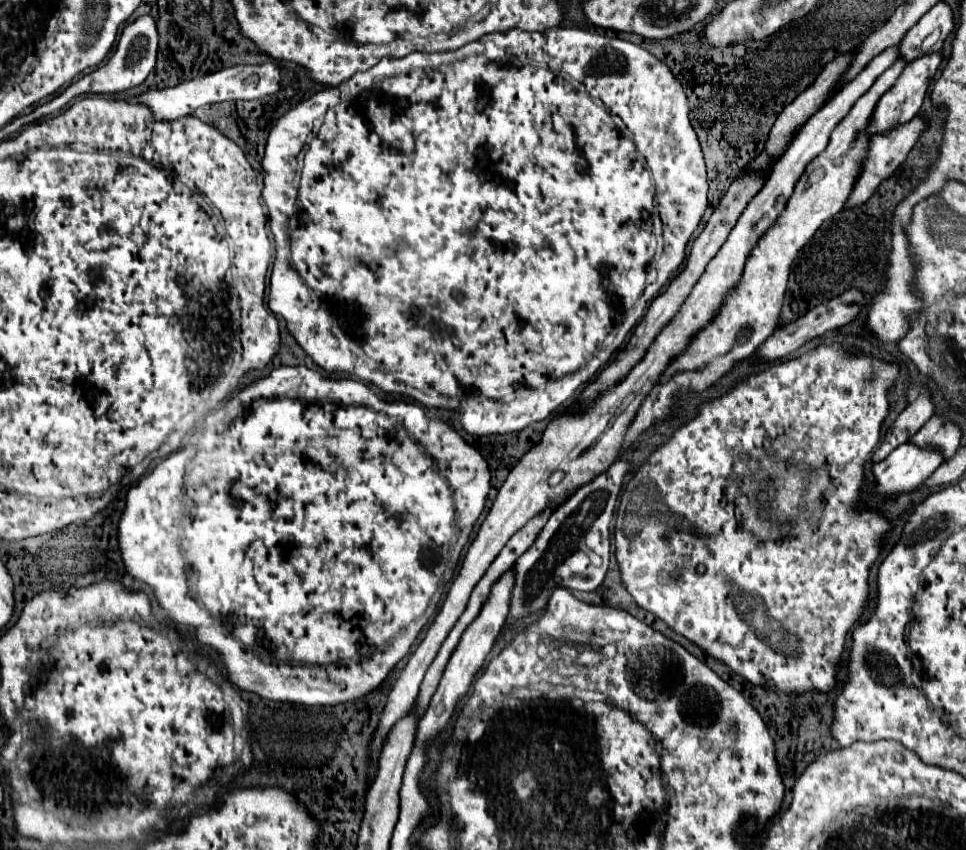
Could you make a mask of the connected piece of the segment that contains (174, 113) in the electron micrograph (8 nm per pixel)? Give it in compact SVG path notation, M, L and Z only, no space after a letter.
M264 62L264 64L254 64L254 66L222 68L214 74L182 82L174 88L148 90L136 98L130 98L130 102L140 102L140 104L150 106L156 120L176 120L176 118L192 114L196 108L204 104L214 104L214 102L224 102L224 100L256 100L256 98L276 94L280 88L282 88L280 66L274 62Z

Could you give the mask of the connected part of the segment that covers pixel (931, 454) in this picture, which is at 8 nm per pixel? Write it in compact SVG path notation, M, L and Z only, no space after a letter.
M904 442L884 460L874 464L874 476L878 482L874 492L894 496L916 490L944 462L946 458L940 450L926 450L914 442Z

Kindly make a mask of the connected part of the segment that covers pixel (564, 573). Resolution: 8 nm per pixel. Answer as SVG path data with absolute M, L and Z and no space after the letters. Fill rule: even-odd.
M616 460L608 474L600 474L600 478L592 482L592 486L584 486L580 494L574 494L568 502L564 502L564 506L558 506L552 512L536 542L516 560L516 586L512 590L510 614L506 618L506 624L532 612L544 610L548 594L552 594L552 590L558 586L590 592L602 584L610 558L610 522L622 488L622 480L628 472L630 464L626 460ZM592 552L602 558L602 566L590 564Z

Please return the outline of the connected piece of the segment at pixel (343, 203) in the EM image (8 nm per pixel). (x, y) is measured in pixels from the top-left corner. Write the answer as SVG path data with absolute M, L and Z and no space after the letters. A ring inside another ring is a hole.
M514 28L514 30L508 30L508 32L486 34L484 38L476 40L476 42L470 42L470 44L458 48L458 50L450 50L450 52L440 52L440 54L412 52L406 58L394 58L394 60L392 58L383 58L374 68L354 74L350 80L342 82L340 86L316 92L308 102L302 102L296 108L292 108L288 114L284 114L276 122L276 126L270 130L268 144L266 144L266 154L262 158L262 170L264 170L262 196L264 196L264 202L268 206L270 228L272 228L272 234L276 238L276 260L274 260L274 268L272 268L272 276L270 276L270 300L268 300L268 306L270 306L270 310L274 314L284 316L284 320L288 324L288 332L296 338L300 348L320 368L324 368L328 374L356 376L356 378L360 378L364 382L374 384L376 388L380 388L386 394L408 396L408 398L412 398L412 400L416 400L416 402L420 402L420 404L424 404L428 408L450 410L450 412L458 410L458 414L454 414L454 416L458 418L460 426L468 434L474 434L474 436L520 432L520 430L524 430L526 426L530 426L534 422L546 420L558 406L562 406L568 398L572 398L574 392L580 386L590 382L594 378L594 374L602 366L606 366L610 356L614 352L618 352L618 348L624 344L626 334L644 316L644 311L648 304L652 302L652 298L659 294L660 290L671 280L674 274L678 274L678 270L682 266L682 260L686 258L686 244L688 244L690 236L694 234L694 230L698 228L698 222L700 222L700 218L702 218L702 214L704 214L704 210L708 206L708 198L706 198L708 196L708 182L706 182L704 156L702 156L702 148L698 144L698 136L694 132L694 126L692 126L688 114L690 114L690 108L688 108L688 98L686 98L684 86L680 84L680 80L672 74L672 70L662 60L658 60L648 50L644 50L644 48L632 44L632 42L626 42L626 40L620 40L620 38L602 36L602 34L580 30L580 28L550 28L550 30L544 30L544 32L522 32L522 30ZM300 162L302 162L302 172L300 172L298 194L296 194L294 178L296 178L296 174L300 170ZM306 284L316 294L308 294Z

